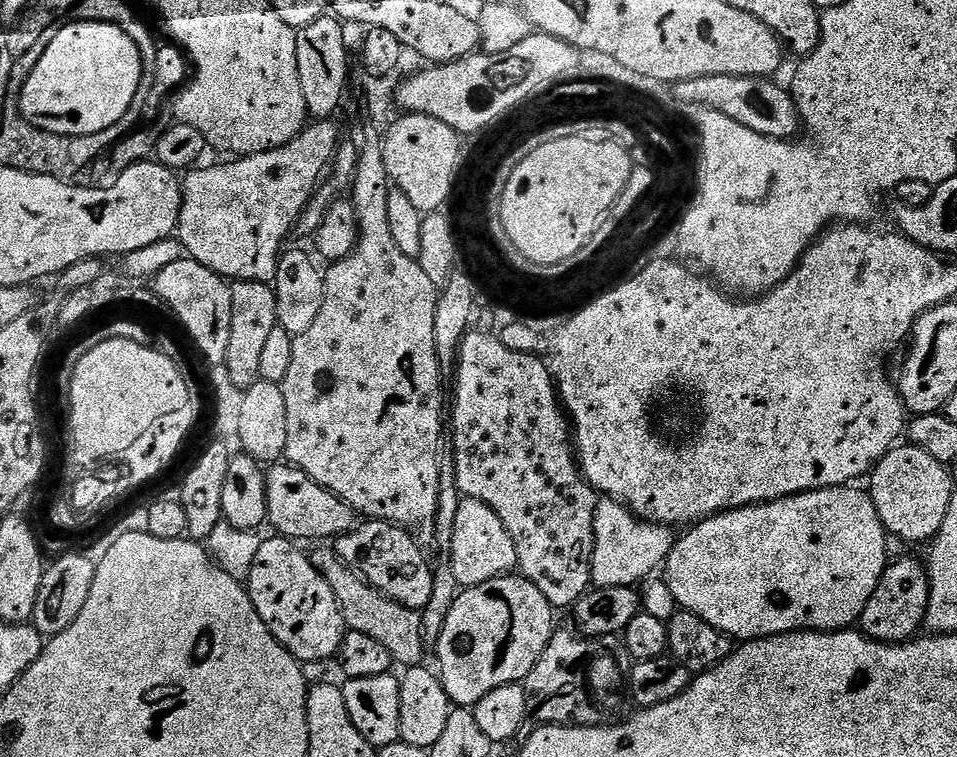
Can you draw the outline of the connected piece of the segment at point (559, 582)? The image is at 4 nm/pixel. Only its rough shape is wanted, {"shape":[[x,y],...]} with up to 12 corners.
{"shape":[[469,331],[450,450],[556,610],[593,587],[598,493],[539,355]]}

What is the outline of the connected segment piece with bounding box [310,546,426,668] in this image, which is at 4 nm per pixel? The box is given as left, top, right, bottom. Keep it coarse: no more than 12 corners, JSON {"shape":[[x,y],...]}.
{"shape":[[326,546],[312,552],[349,631],[404,668],[423,660],[422,616]]}

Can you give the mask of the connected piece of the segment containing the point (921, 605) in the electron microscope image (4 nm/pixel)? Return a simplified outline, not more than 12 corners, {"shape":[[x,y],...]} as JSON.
{"shape":[[893,560],[859,631],[902,644],[925,627],[927,567]]}

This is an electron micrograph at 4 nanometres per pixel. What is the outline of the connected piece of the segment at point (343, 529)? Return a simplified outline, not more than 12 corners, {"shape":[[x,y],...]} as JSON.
{"shape":[[287,462],[267,469],[268,524],[332,542],[358,523],[338,494]]}

